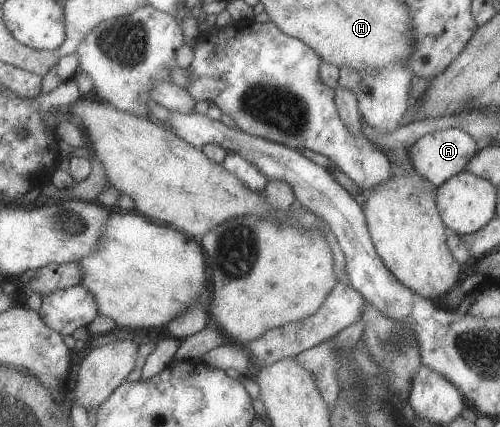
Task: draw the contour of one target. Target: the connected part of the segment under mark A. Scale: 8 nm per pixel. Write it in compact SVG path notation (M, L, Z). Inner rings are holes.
M453 128L421 137L417 143L411 145L408 153L411 156L411 161L415 163L417 171L421 175L425 175L431 183L440 187L451 178L467 170L471 161L479 155L479 151L481 150L479 141L473 135L469 135L465 129Z

